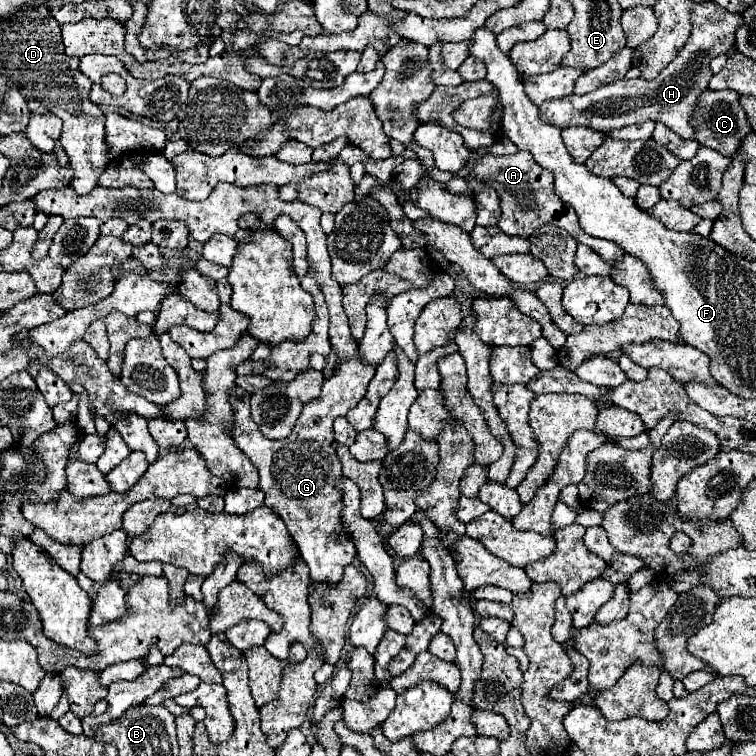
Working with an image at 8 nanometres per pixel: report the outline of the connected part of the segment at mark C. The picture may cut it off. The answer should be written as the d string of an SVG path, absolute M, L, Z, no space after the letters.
M704 89L702 95L696 101L694 113L692 113L692 127L694 127L694 137L700 145L716 149L718 153L732 157L742 141L742 137L746 137L752 127L746 119L744 109L738 103L740 95L732 89L724 89L724 91L712 91L712 89Z

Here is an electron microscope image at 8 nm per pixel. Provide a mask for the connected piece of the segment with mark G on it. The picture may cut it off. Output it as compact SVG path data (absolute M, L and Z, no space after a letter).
M360 357L348 359L340 369L324 381L322 395L304 405L292 433L286 439L270 441L266 439L258 425L250 417L250 395L238 385L230 389L230 403L234 411L234 421L224 430L229 430L236 446L246 454L260 473L260 489L266 499L264 505L272 507L286 523L294 543L300 549L302 559L310 567L312 581L338 583L342 571L356 557L356 547L350 537L340 537L340 511L342 493L336 489L338 477L342 477L340 459L336 457L336 441L332 433L332 421L354 409L366 393L370 379L374 377L374 367L366 365Z

